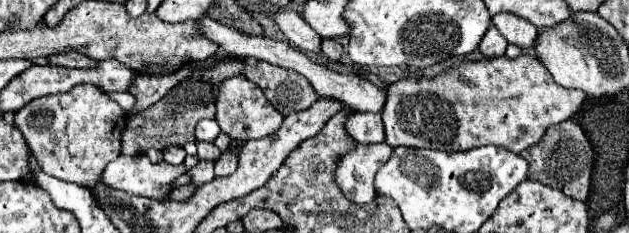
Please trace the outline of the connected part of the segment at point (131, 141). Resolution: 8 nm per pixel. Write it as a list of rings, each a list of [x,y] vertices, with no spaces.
[[[231,59],[231,63],[215,65],[213,69],[201,69],[195,71],[191,79],[183,79],[173,91],[169,91],[163,99],[159,99],[149,109],[129,115],[127,117],[127,129],[123,129],[121,135],[121,155],[145,155],[149,149],[163,151],[165,147],[177,145],[183,147],[189,141],[195,141],[195,125],[201,119],[215,119],[215,101],[221,81],[225,81],[231,75],[241,73],[245,67],[245,61]]]

